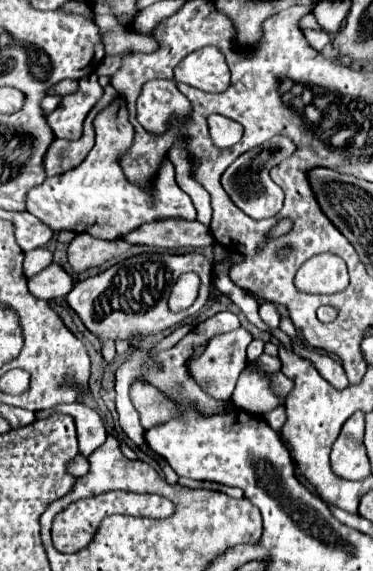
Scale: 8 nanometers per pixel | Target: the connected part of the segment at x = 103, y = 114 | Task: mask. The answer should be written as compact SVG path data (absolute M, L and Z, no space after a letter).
M116 99L104 111L100 111L98 117L94 119L94 129L96 129L96 145L92 147L92 151L86 155L86 159L78 167L74 167L62 175L46 177L42 185L36 185L34 189L30 189L26 203L28 203L28 211L34 217L38 217L52 231L66 229L66 231L74 231L74 233L88 233L92 237L100 237L100 239L108 239L108 241L122 239L132 229L140 227L142 223L154 221L158 217L182 217L188 221L196 219L196 209L194 209L190 197L174 181L174 165L170 161L166 161L164 167L158 171L158 175L154 179L154 193L146 193L144 189L138 189L122 173L120 157L132 145L132 125L128 121L128 109L126 109L124 99Z

